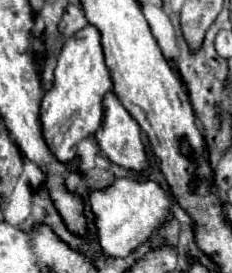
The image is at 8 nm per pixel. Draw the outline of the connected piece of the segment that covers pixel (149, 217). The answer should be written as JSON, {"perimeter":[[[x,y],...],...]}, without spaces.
{"perimeter":[[[121,178],[105,190],[91,192],[91,208],[97,218],[99,244],[103,252],[107,256],[127,256],[141,242],[145,242],[157,226],[165,222],[165,218],[169,216],[169,204],[169,196],[163,192],[163,188],[151,180],[139,182],[131,178]]]}

